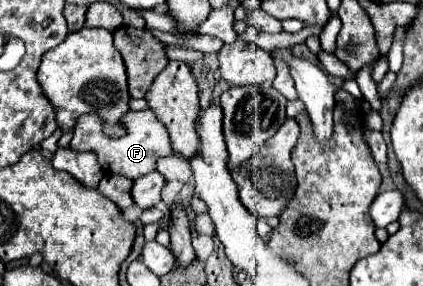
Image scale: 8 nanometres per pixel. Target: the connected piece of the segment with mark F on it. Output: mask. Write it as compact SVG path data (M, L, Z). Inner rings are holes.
M129 110L123 114L123 118L119 122L123 124L125 134L119 138L111 138L103 132L103 120L97 112L83 114L83 116L79 116L79 120L75 124L75 136L69 146L79 152L93 152L99 158L99 164L105 172L127 176L131 180L137 180L137 178L153 172L159 158L171 156L173 148L171 148L169 132L165 132L165 126L153 116L151 110L141 110L141 112Z

